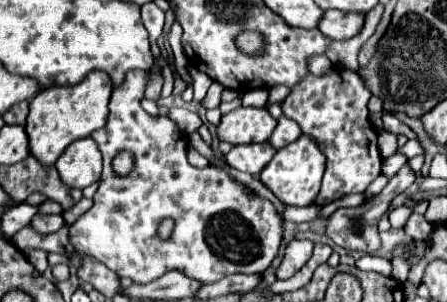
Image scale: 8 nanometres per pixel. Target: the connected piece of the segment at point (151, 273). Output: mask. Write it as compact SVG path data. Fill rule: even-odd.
M128 71L122 87L116 87L112 93L106 127L92 135L102 151L104 169L94 195L94 207L70 227L70 243L76 253L96 257L118 277L128 277L134 283L150 283L172 269L200 283L214 283L232 273L262 273L276 257L282 241L282 219L274 205L216 167L192 167L186 159L186 137L178 127L168 117L154 119L140 107L146 81L146 71ZM118 151L132 151L136 155L136 167L128 177L118 177L112 171L112 159ZM168 217L174 221L174 229L170 239L164 241L158 235L158 227Z

